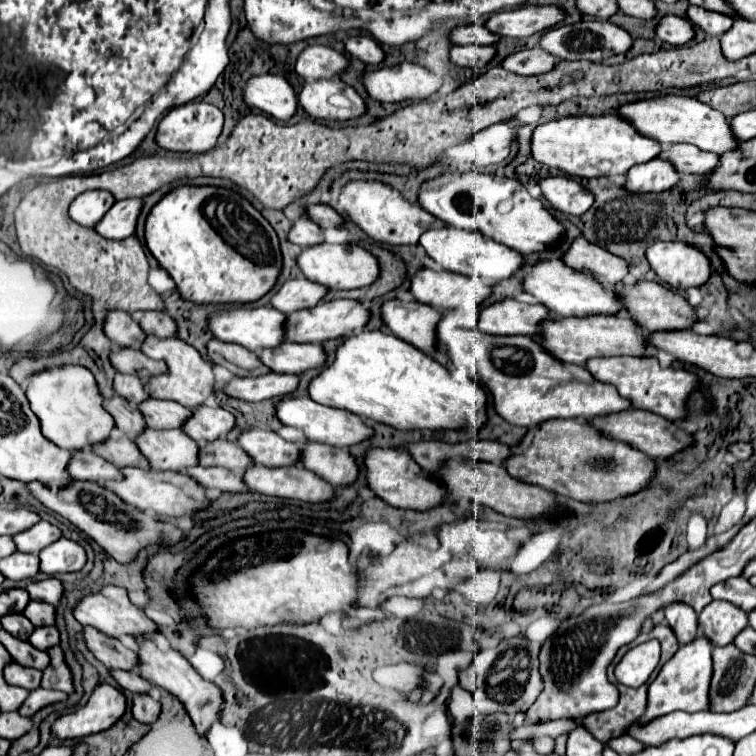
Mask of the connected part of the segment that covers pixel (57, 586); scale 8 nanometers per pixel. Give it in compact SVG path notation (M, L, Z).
M45 578L45 580L33 580L27 584L25 588L29 592L31 600L39 600L39 602L49 602L49 604L57 604L63 592L63 586L57 578Z

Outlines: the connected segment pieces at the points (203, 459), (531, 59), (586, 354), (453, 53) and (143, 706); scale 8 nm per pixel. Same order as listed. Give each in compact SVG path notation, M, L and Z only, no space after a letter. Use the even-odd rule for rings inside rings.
M219 438L199 448L199 464L201 466L223 466L229 470L243 472L251 464L251 460L235 442Z
M531 48L531 50L519 50L511 56L507 56L501 62L501 68L521 74L521 76L533 76L533 74L543 74L549 72L555 66L555 58L541 50L541 48Z
M591 314L589 318L547 318L539 324L539 332L533 336L549 354L557 360L571 364L585 364L593 356L649 356L649 346L645 336L635 330L635 322L629 316L605 316Z
M451 46L449 58L457 66L469 66L469 68L483 68L491 58L495 56L493 46Z
M135 694L133 696L133 716L143 722L143 724L151 724L157 720L159 716L159 702L155 702L149 694Z

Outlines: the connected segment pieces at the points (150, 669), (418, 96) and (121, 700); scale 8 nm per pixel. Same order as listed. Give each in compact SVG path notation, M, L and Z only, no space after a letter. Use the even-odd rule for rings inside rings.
M139 640L137 644L139 644L139 654L137 654L139 664L135 666L135 670L141 672L143 678L153 686L159 686L167 690L171 696L175 696L185 706L197 732L203 736L209 730L209 726L219 718L219 708L223 698L217 692L221 690L213 682L207 682L179 652L161 652L153 640Z
M411 62L367 70L361 80L367 94L379 102L423 100L441 88L441 80L433 72Z
M95 686L89 702L51 722L51 734L59 740L77 740L113 726L125 712L125 696L109 686Z

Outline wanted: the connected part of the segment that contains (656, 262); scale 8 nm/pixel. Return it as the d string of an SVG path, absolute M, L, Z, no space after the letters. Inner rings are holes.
M655 242L647 250L647 260L661 282L681 292L705 284L711 274L705 254L683 242Z

